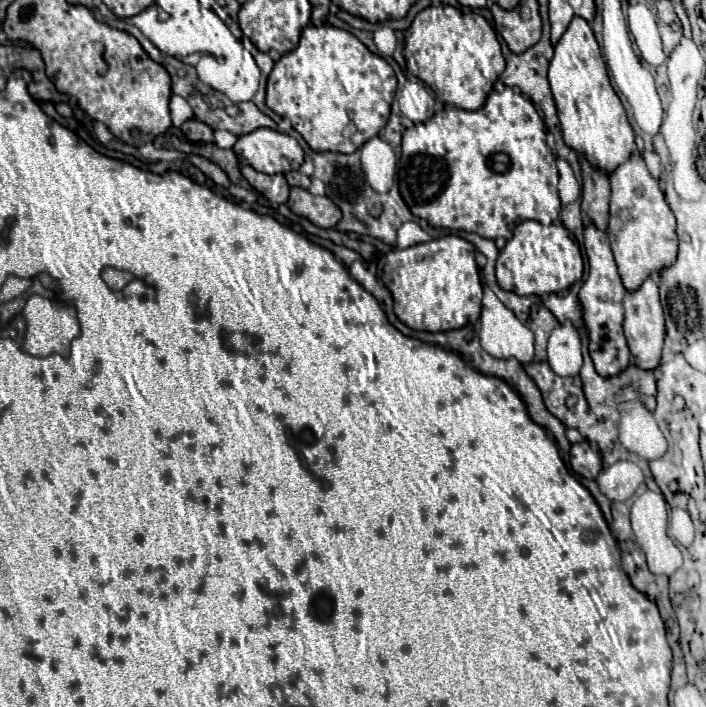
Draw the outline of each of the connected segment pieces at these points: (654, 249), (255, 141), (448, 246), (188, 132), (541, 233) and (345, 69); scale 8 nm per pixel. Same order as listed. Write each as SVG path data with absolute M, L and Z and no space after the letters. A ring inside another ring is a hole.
M635 152L617 166L611 176L611 210L607 234L611 240L611 250L619 266L623 286L635 290L649 274L659 272L665 266L671 266L677 258L677 234L675 234L675 216L663 196L659 180L651 176L645 166L643 154Z
M257 128L255 132L239 136L233 150L243 166L253 166L265 174L285 174L289 170L299 170L303 164L299 142L271 128Z
M445 236L405 250L393 248L385 256L383 284L391 290L397 318L413 330L447 332L477 322L481 314L481 278L475 246L459 236Z
M195 118L187 120L181 124L181 130L191 142L213 142L213 130L201 120L195 120Z
M523 220L515 226L513 238L505 244L497 258L497 282L503 290L519 296L551 294L569 288L583 276L583 258L575 236L561 224L549 226L537 220Z
M307 26L301 32L299 44L275 62L267 78L267 106L275 114L289 118L311 150L351 154L385 126L395 90L397 78L393 68L379 54L369 52L351 32L335 26Z

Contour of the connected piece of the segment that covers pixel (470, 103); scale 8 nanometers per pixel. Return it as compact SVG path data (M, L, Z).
M429 6L421 10L407 30L404 57L408 71L415 74L419 80L423 80L435 92L437 100L463 110L481 108L495 80L501 76L505 68L501 44L489 22L471 10L461 10L455 6Z

